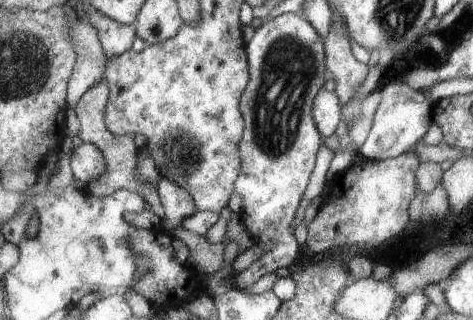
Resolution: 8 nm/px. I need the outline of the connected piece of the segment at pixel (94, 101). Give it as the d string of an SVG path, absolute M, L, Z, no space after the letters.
M103 79L101 83L97 83L97 85L93 85L89 91L85 91L83 97L81 97L81 99L77 101L77 105L75 105L75 115L77 115L77 119L79 119L79 139L81 139L83 143L95 145L95 147L101 151L105 163L107 163L107 171L101 175L101 179L97 179L95 183L85 185L85 187L87 187L87 193L105 199L105 197L109 197L113 191L121 191L121 189L139 191L139 193L145 197L145 201L147 201L147 205L151 207L151 211L163 221L163 219L165 219L165 211L163 211L163 205L161 205L161 199L159 199L157 189L151 187L151 185L141 183L141 179L135 175L135 161L137 161L139 149L137 149L137 145L133 143L133 137L113 135L113 133L107 129L107 125L105 125L105 117L103 117L103 115L105 115L107 99L109 99L109 85L107 85L105 79Z

